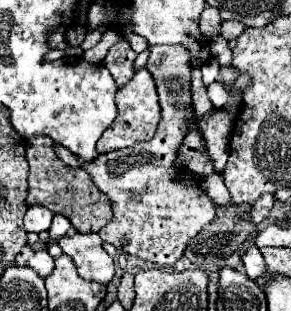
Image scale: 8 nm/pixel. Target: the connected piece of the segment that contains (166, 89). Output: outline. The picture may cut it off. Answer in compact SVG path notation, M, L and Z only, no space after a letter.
M175 44L175 46L153 46L151 48L151 56L147 62L147 70L151 72L157 92L159 92L159 104L161 104L161 122L157 126L155 136L149 142L139 142L135 146L129 148L121 148L121 150L113 150L107 154L99 154L95 160L91 162L81 162L77 154L73 154L71 150L63 148L63 146L55 146L57 156L67 164L67 166L77 166L83 168L91 174L93 182L97 184L97 188L101 192L105 192L109 196L109 200L113 202L113 220L99 232L103 242L111 242L115 248L123 250L125 254L137 256L141 260L147 262L155 262L163 268L173 266L181 256L183 250L187 246L187 242L205 226L215 218L215 202L207 196L207 192L203 192L201 186L201 178L195 180L191 172L187 172L185 168L175 166L175 160L179 156L179 148L183 144L183 138L189 134L189 130L193 128L195 122L195 108L193 108L193 98L191 98L191 52L187 52L187 48L183 48L183 44Z

